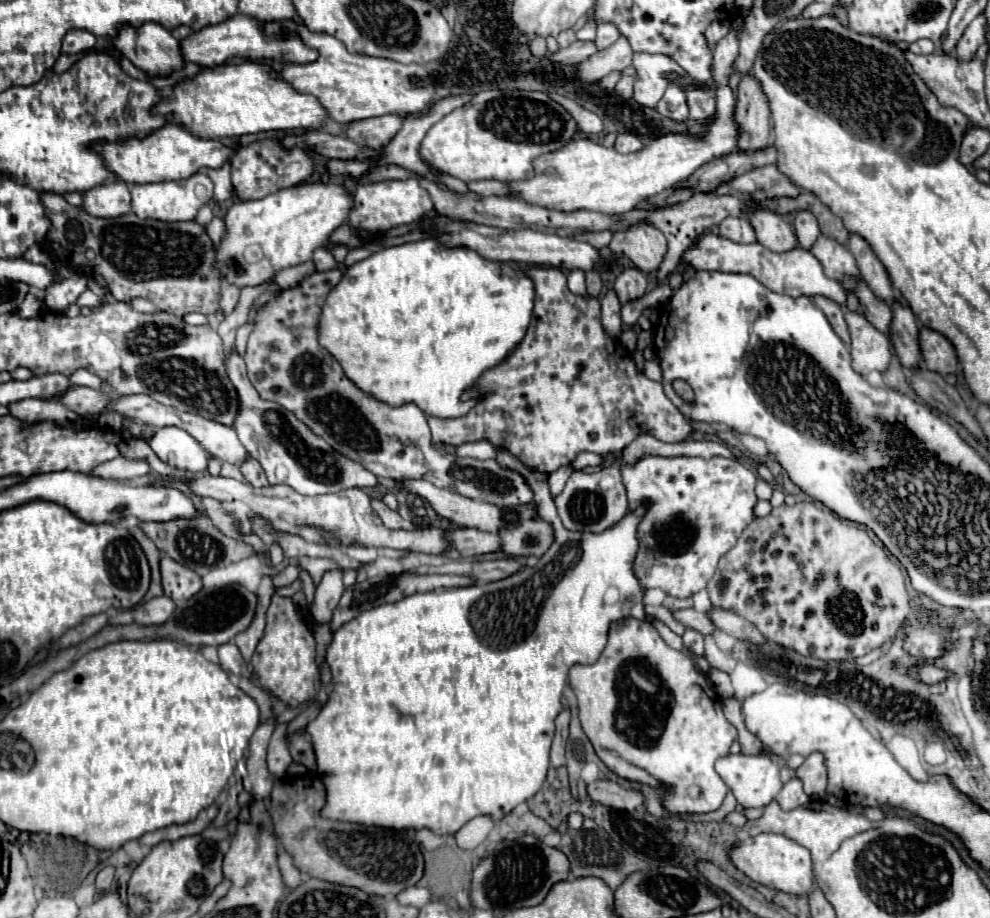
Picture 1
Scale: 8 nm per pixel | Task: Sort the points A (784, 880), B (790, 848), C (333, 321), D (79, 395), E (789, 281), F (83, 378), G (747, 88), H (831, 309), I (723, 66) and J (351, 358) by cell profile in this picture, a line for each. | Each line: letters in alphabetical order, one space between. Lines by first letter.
A B
C J
D
E
F
G
H
I

